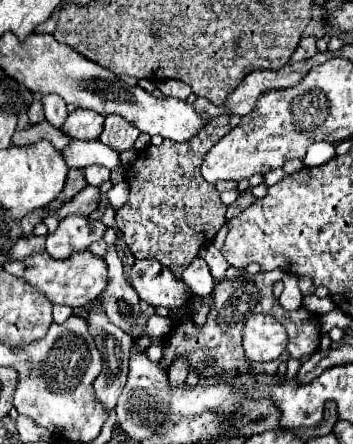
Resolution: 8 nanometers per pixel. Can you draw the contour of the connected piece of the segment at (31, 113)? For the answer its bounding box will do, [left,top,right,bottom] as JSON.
[28,97,44,125]

